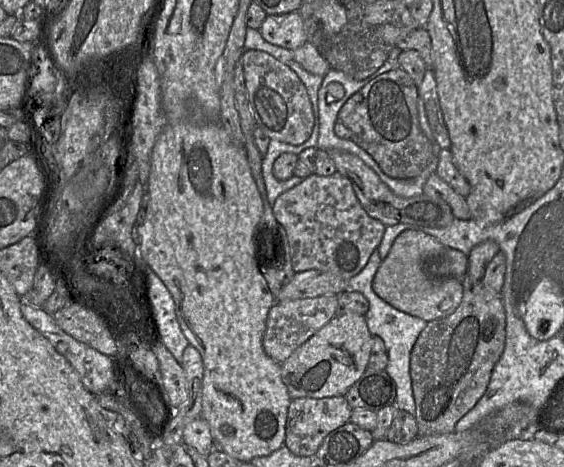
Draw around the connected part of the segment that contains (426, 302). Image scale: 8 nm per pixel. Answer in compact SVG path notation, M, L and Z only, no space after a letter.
M421 230L403 231L393 242L374 276L374 292L394 308L426 322L453 314L463 297L461 281L454 278L433 279L425 270L428 261L439 256L445 248L437 239Z

